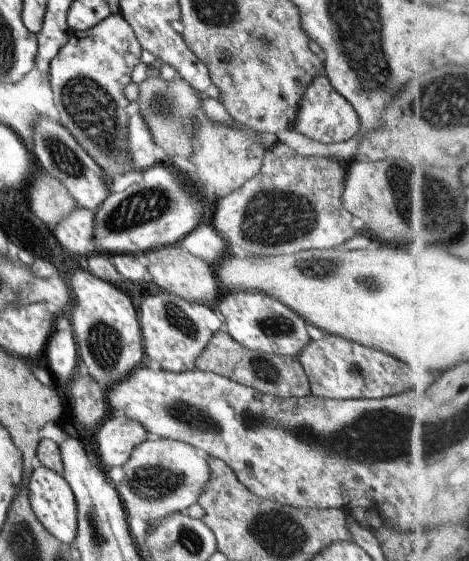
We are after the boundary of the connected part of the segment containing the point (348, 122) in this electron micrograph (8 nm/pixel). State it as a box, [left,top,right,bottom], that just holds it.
[293,70,360,144]

